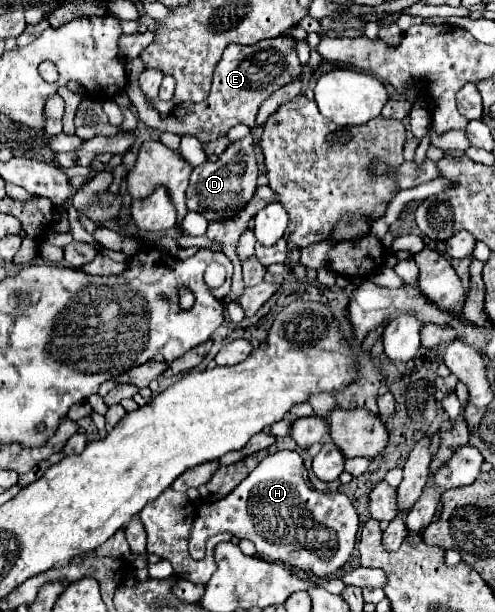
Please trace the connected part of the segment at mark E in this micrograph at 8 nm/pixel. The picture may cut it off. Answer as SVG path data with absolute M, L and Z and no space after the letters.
M276 36L270 40L256 42L252 46L236 46L230 44L220 62L214 68L214 82L210 96L198 104L178 104L164 120L162 132L174 132L178 136L190 134L196 136L202 144L208 144L220 136L224 136L234 124L246 124L254 128L256 112L260 104L278 88L292 82L300 76L302 64L296 56L296 40L286 36Z

